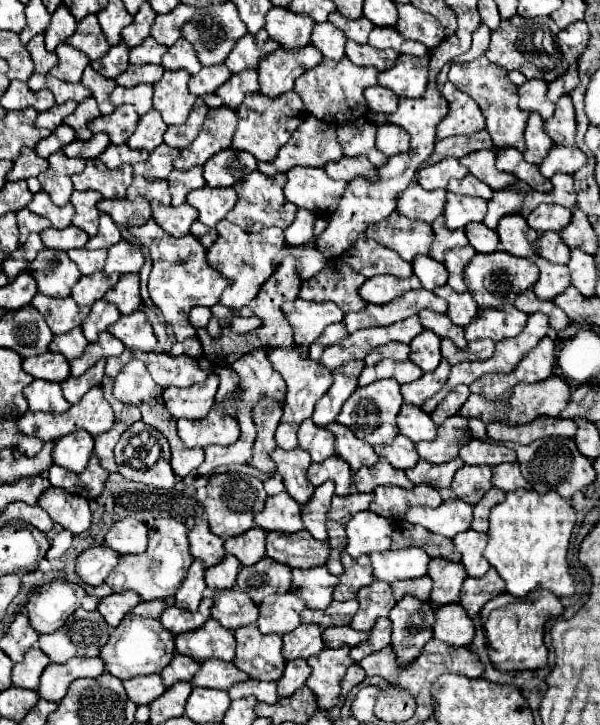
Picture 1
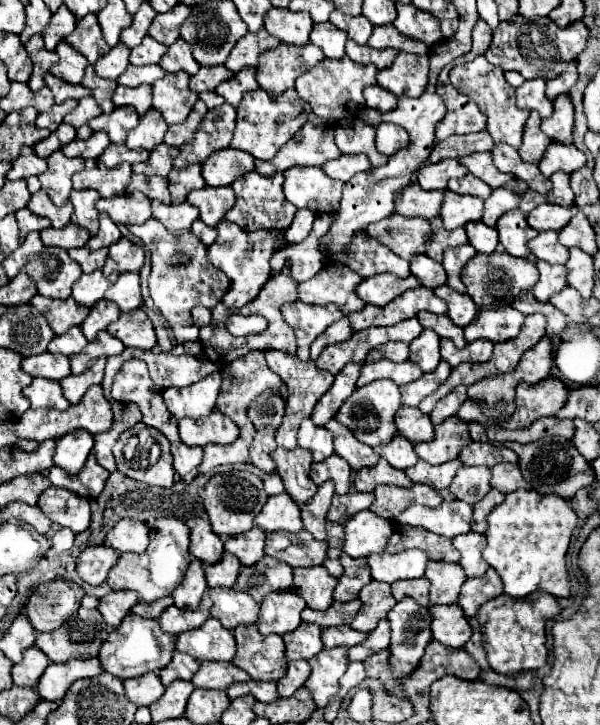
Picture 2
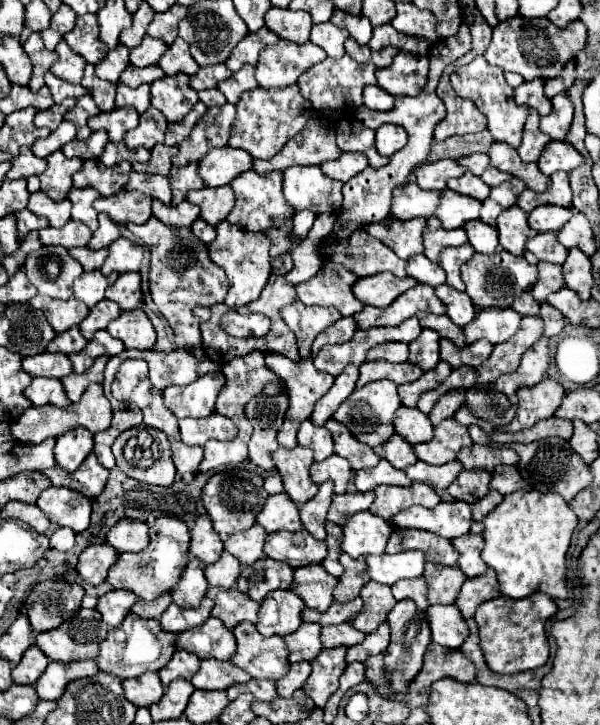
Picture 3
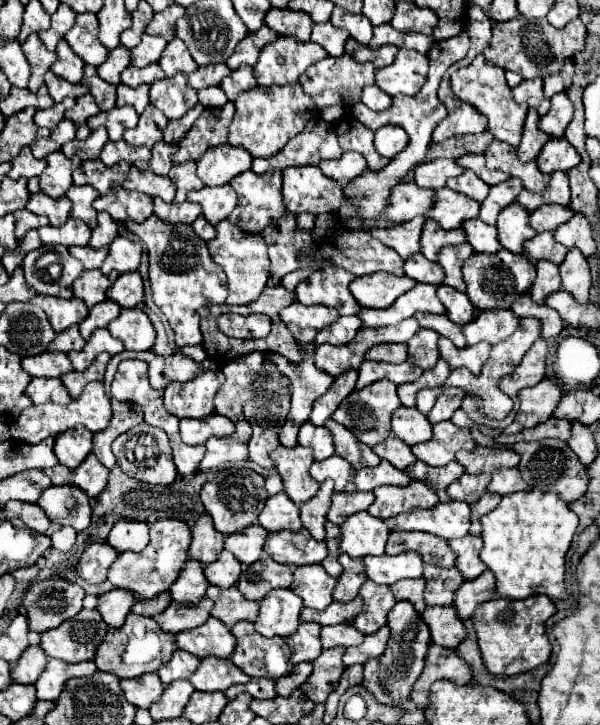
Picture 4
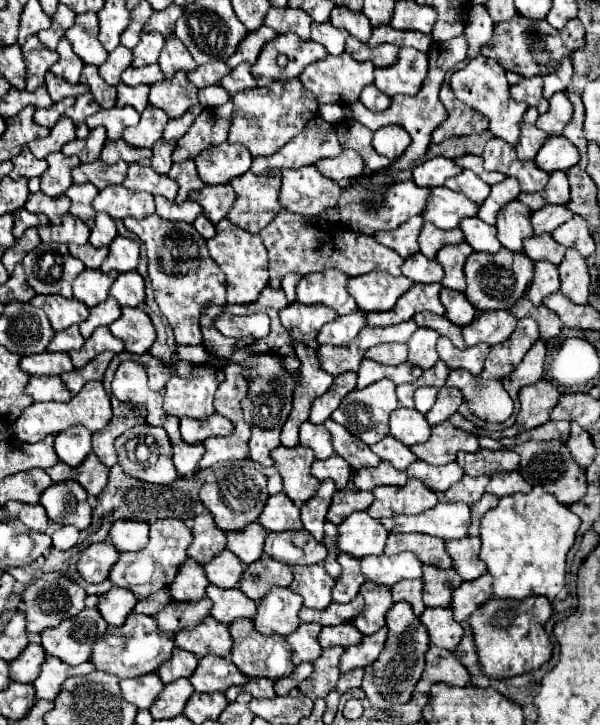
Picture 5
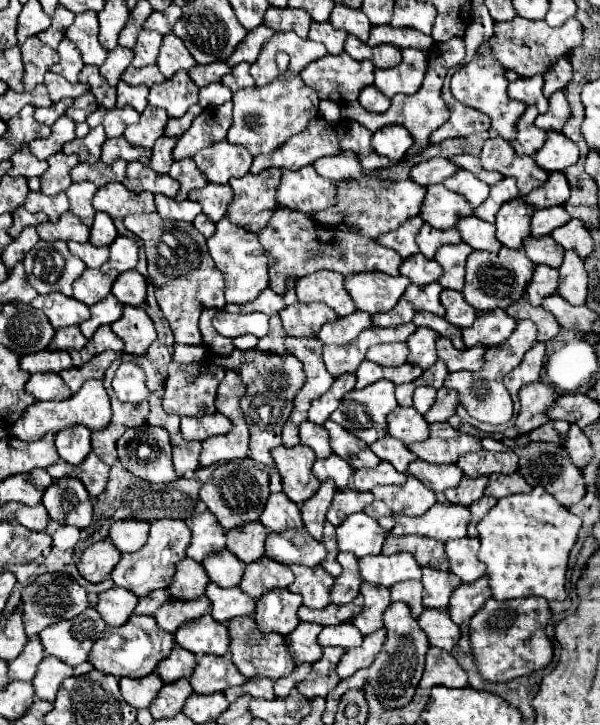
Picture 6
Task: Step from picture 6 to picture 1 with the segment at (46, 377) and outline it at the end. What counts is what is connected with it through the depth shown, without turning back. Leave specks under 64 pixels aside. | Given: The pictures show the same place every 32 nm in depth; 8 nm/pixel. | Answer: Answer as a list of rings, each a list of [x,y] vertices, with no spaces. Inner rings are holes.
[[[34,380],[24,388],[24,396],[34,412],[66,412],[70,408],[62,396],[60,384],[48,384],[48,380]]]

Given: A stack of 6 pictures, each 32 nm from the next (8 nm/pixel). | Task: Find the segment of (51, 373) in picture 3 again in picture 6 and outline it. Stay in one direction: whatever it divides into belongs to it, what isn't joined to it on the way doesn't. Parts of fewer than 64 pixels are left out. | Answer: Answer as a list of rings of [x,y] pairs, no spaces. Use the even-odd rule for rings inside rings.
[[[40,350],[28,356],[20,358],[20,368],[36,374],[36,372],[60,372],[72,366],[72,358],[68,352],[52,352],[52,350]]]

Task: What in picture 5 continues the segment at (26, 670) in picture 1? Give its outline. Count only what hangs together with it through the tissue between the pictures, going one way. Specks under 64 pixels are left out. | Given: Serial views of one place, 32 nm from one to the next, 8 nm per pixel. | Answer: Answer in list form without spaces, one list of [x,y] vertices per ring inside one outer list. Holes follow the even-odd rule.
[[[30,642],[24,648],[24,652],[14,662],[10,662],[10,680],[24,682],[24,684],[34,682],[38,672],[40,672],[40,664],[44,662],[44,658],[46,658],[44,648],[40,644]]]

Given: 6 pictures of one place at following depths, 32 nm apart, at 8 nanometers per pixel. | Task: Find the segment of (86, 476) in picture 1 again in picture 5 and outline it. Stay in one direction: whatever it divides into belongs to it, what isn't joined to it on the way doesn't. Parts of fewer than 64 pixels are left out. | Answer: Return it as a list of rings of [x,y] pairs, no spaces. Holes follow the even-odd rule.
[[[88,454],[86,460],[78,466],[78,468],[68,468],[68,464],[64,462],[58,462],[56,466],[52,468],[46,468],[48,476],[54,480],[54,482],[64,482],[64,480],[76,480],[84,486],[84,490],[90,494],[90,496],[98,496],[104,488],[106,488],[106,482],[108,482],[108,472],[110,468],[104,466],[98,456]]]

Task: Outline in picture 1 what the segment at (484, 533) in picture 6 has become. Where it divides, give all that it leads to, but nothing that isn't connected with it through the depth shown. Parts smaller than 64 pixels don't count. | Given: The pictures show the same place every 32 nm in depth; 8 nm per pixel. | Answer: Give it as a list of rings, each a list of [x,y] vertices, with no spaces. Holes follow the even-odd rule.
[[[516,490],[516,492],[508,492],[506,500],[492,508],[488,520],[490,520],[490,528],[488,528],[488,546],[484,548],[484,558],[490,562],[490,566],[498,570],[500,578],[506,582],[508,594],[522,598],[534,588],[544,588],[556,594],[558,598],[574,594],[574,582],[566,562],[570,536],[576,526],[576,512],[570,506],[570,500],[556,496],[556,492],[538,494],[534,490]]]

